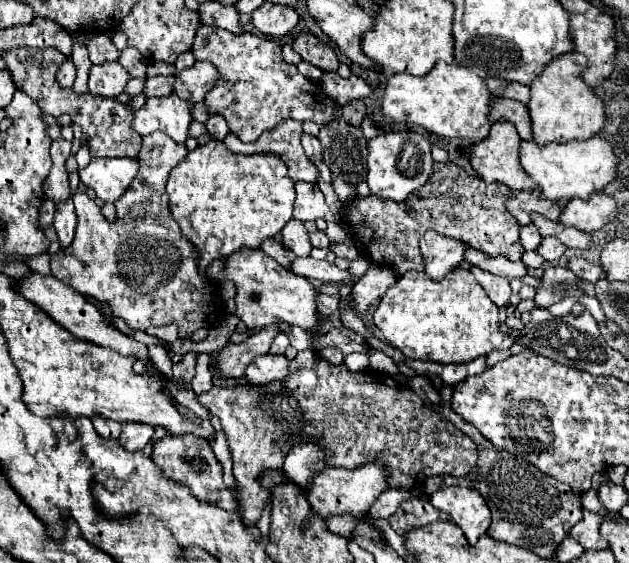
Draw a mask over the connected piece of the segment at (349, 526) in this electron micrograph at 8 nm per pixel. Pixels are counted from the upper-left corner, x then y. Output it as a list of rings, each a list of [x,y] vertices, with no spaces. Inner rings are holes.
[[[330,516],[328,528],[330,528],[330,532],[334,532],[338,536],[352,538],[352,530],[358,522],[360,522],[360,518],[354,518],[354,516]]]

